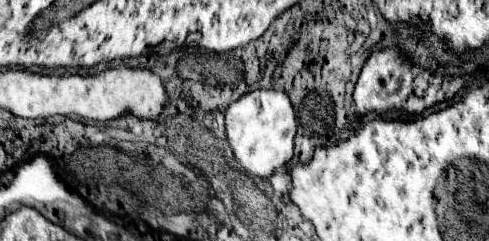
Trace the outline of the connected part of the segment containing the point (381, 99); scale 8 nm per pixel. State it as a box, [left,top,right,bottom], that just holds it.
[354,49,466,117]

